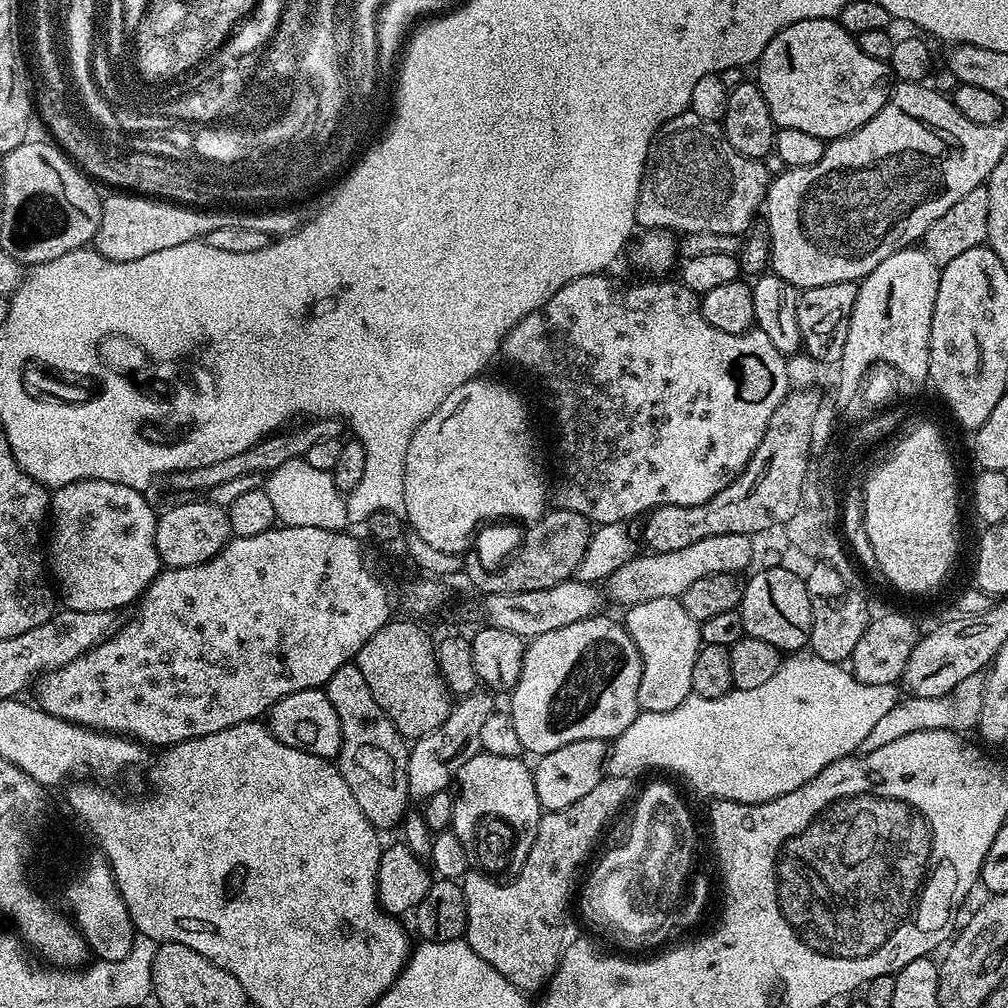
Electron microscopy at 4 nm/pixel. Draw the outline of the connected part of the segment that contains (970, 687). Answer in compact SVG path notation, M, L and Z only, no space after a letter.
M979 675L966 678L962 682L958 682L958 686L949 692L946 696L938 698L918 698L917 696L908 696L907 698L897 699L894 705L883 718L878 718L878 722L874 722L874 726L870 730L870 734L866 734L866 738L862 738L862 746L859 751L861 753L873 752L882 746L888 745L889 742L895 742L897 738L906 738L906 734L914 734L918 730L938 730L939 728L951 728L953 730L965 730L964 728L975 729L980 722L980 710L982 708L982 694L984 693L984 680Z

